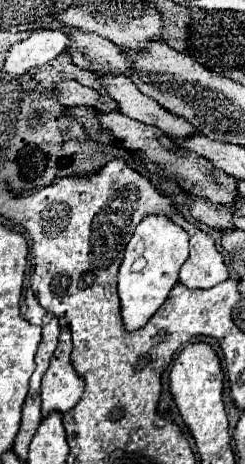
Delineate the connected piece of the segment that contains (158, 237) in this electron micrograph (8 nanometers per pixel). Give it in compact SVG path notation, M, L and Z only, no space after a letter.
M147 215L127 243L123 263L119 267L119 299L121 315L127 331L143 327L151 315L163 305L169 291L177 283L179 269L189 257L189 235L167 215Z

